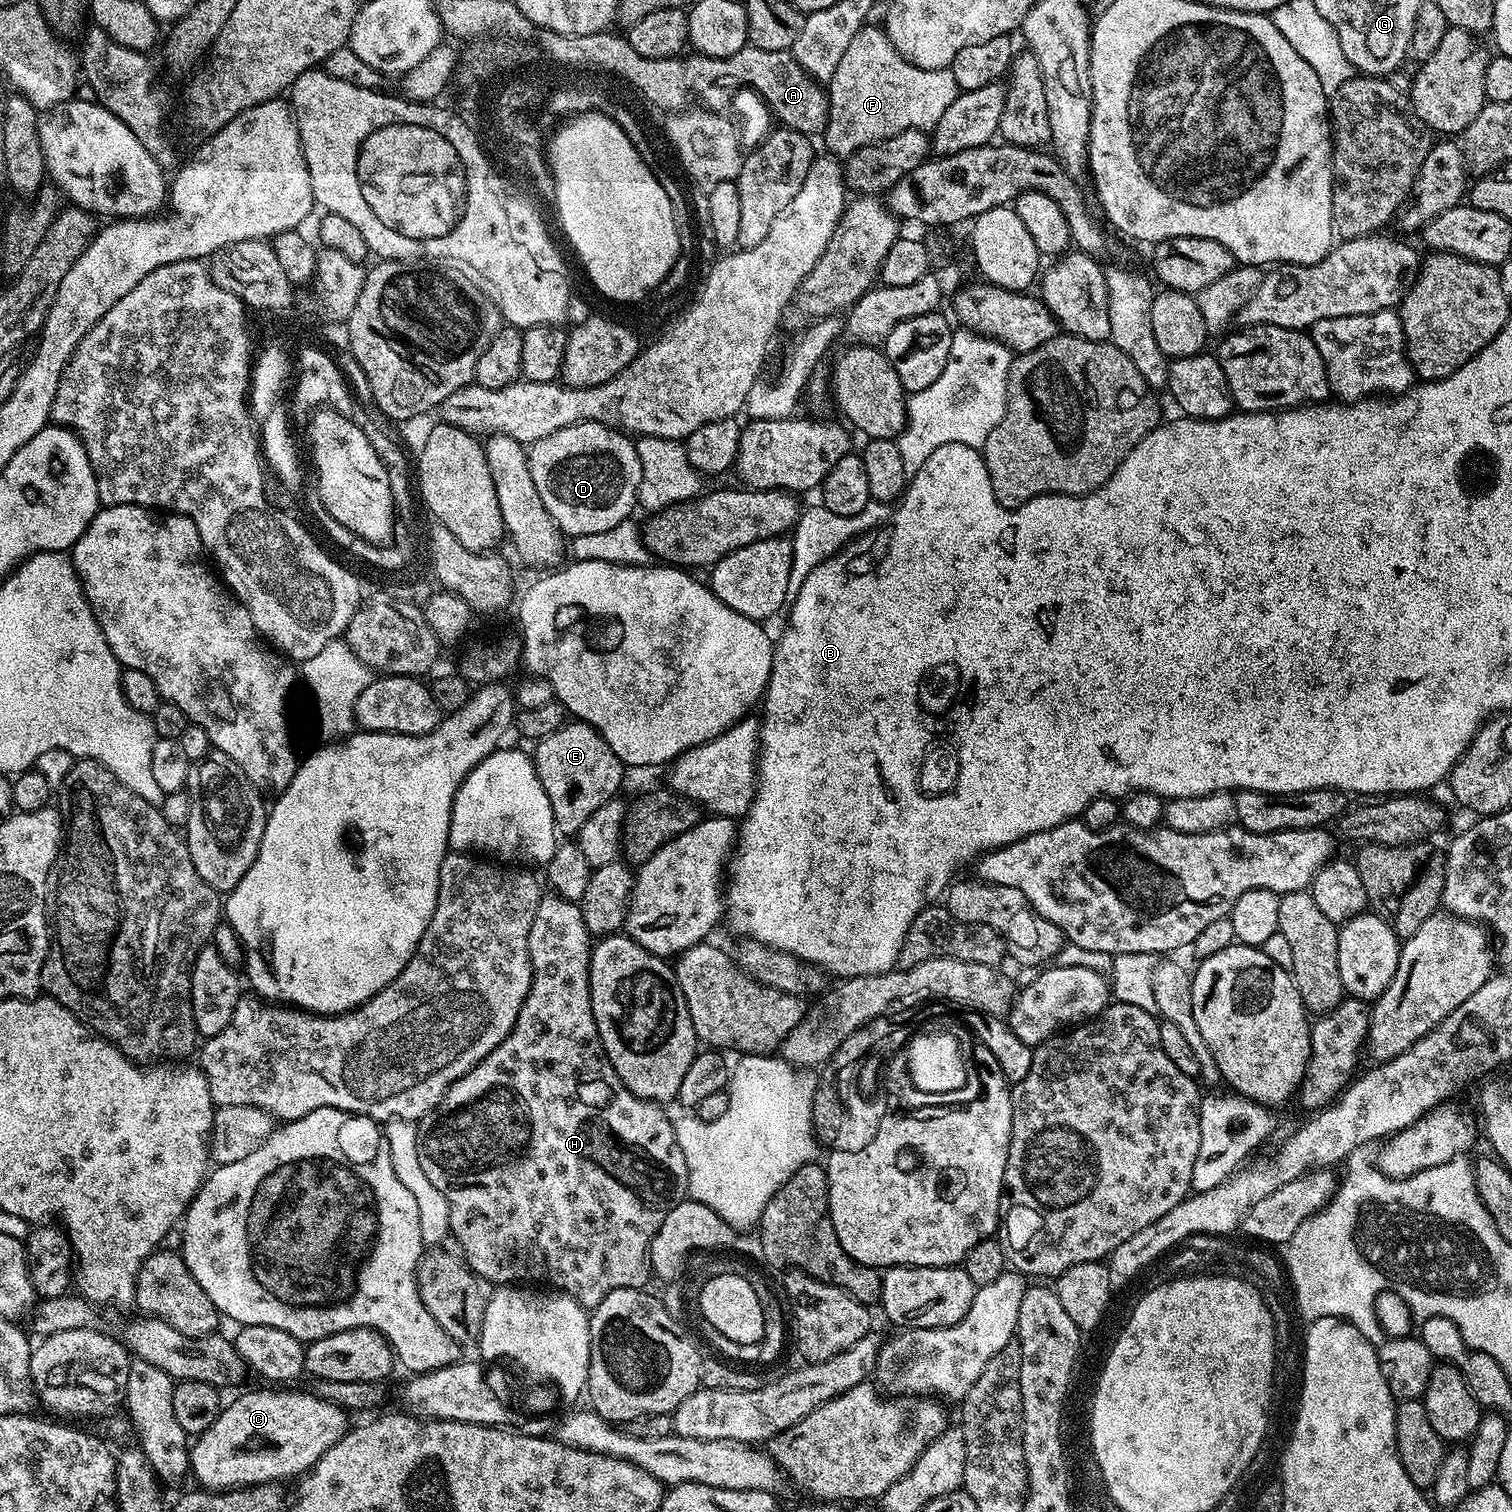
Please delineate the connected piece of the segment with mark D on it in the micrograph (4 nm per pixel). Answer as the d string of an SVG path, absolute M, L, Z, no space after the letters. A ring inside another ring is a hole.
M584 420L581 424L571 424L534 441L527 453L530 478L534 478L534 490L538 490L542 506L546 506L561 533L572 538L598 534L599 531L618 526L632 516L632 504L634 508L640 490L640 463L635 443L623 431L593 420Z

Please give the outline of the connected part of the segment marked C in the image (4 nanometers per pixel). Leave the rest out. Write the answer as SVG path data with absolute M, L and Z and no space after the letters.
M244 1392L237 1400L221 1407L218 1418L210 1430L195 1437L190 1448L190 1472L201 1489L231 1490L234 1488L253 1488L255 1484L274 1484L285 1482L293 1476L299 1478L313 1468L349 1431L349 1413L338 1404L331 1404L322 1398L304 1392Z

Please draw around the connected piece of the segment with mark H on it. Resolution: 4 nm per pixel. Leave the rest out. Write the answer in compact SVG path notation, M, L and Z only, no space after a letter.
M555 894L541 895L539 902L534 910L534 918L530 922L530 934L528 935L528 955L532 962L532 985L526 994L526 998L522 1002L522 1008L518 1010L518 1018L514 1022L514 1026L510 1030L510 1034L506 1034L506 1038L498 1046L494 1046L494 1050L490 1050L490 1054L486 1054L486 1058L482 1058L482 1062L478 1062L473 1066L467 1074L462 1078L458 1078L446 1090L446 1094L438 1102L438 1106L434 1110L430 1110L416 1124L416 1145L418 1146L418 1162L422 1162L422 1170L426 1173L426 1178L430 1178L430 1182L434 1182L434 1187L440 1191L442 1198L446 1198L448 1203L448 1213L450 1214L450 1222L448 1230L451 1239L456 1239L456 1244L461 1248L463 1259L469 1268L476 1273L481 1281L489 1280L492 1286L516 1286L521 1282L527 1282L532 1286L541 1286L540 1284L549 1284L549 1289L555 1290L557 1293L564 1292L567 1296L572 1297L575 1303L579 1304L581 1309L591 1310L602 1302L602 1298L606 1298L606 1294L610 1294L619 1288L639 1288L643 1289L647 1280L650 1280L650 1265L648 1255L652 1246L654 1234L658 1234L658 1226L662 1226L662 1222L666 1222L666 1214L670 1214L670 1210L674 1210L674 1206L678 1206L688 1196L688 1171L686 1170L686 1158L682 1158L682 1146L678 1146L678 1138L676 1137L676 1129L673 1121L668 1121L668 1116L664 1113L665 1109L657 1104L654 1100L643 1100L634 1095L628 1087L618 1078L618 1074L613 1070L612 1063L608 1057L604 1055L604 1047L600 1045L600 1035L598 1034L598 1026L594 1022L594 1014L592 1013L592 1003L590 1002L590 982L588 981L588 957L590 955L590 933L582 922L580 907L577 903L570 900L564 900Z

